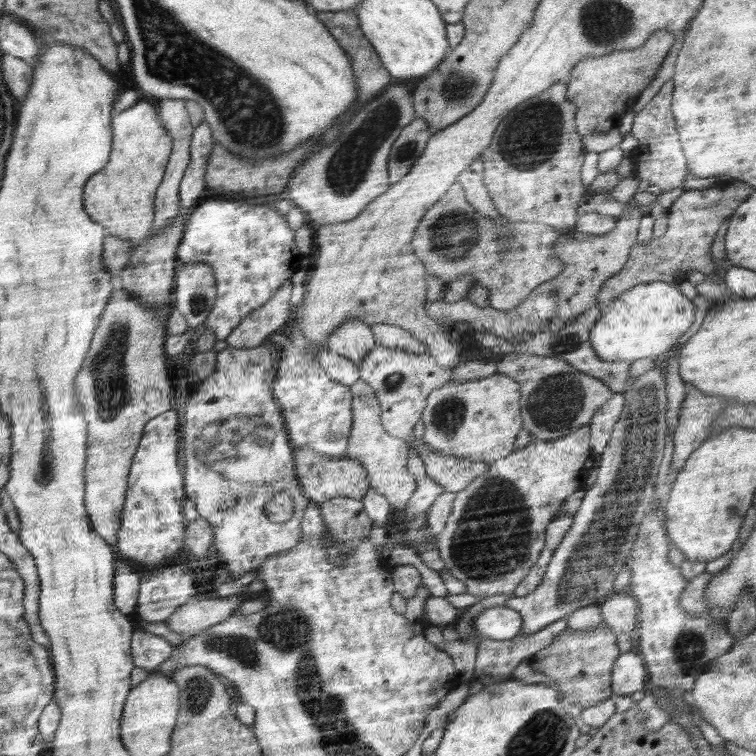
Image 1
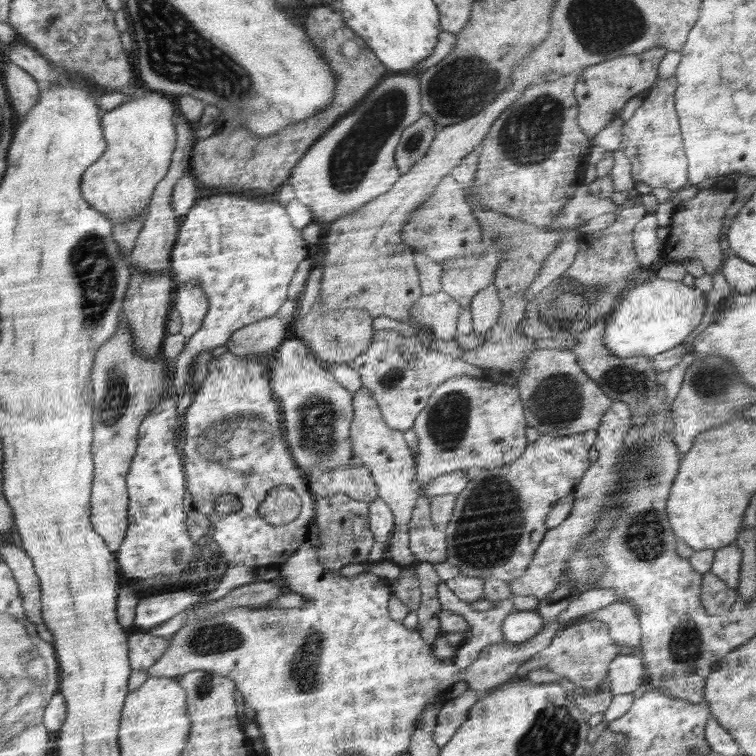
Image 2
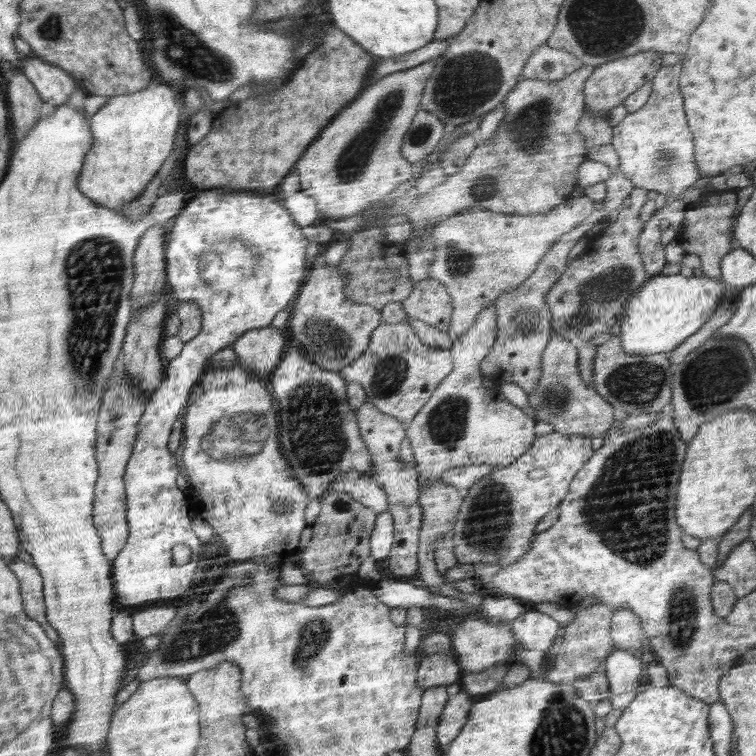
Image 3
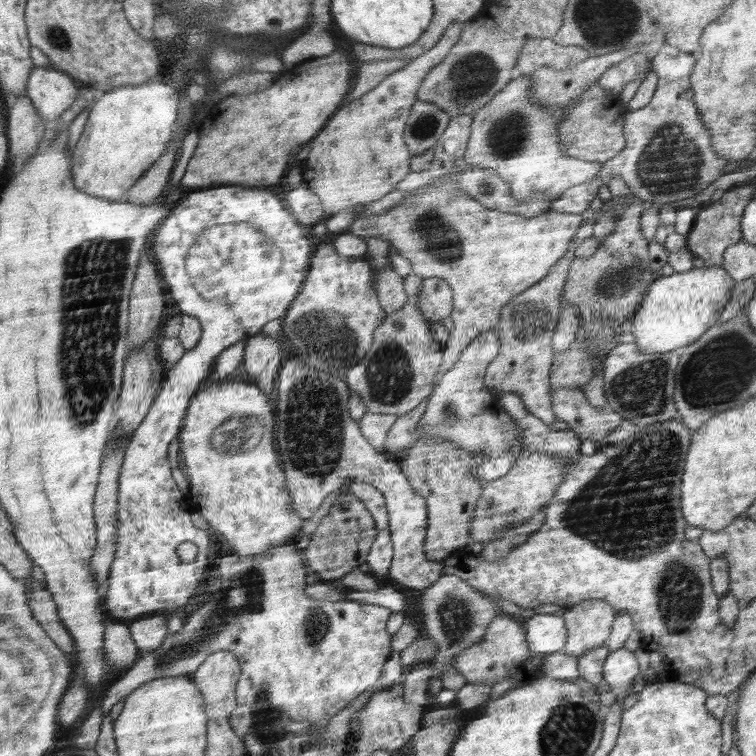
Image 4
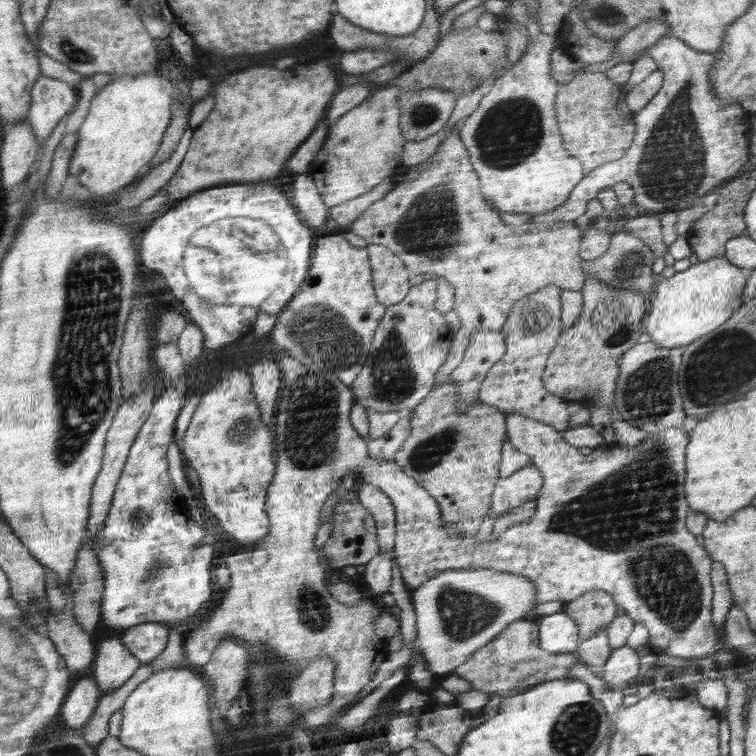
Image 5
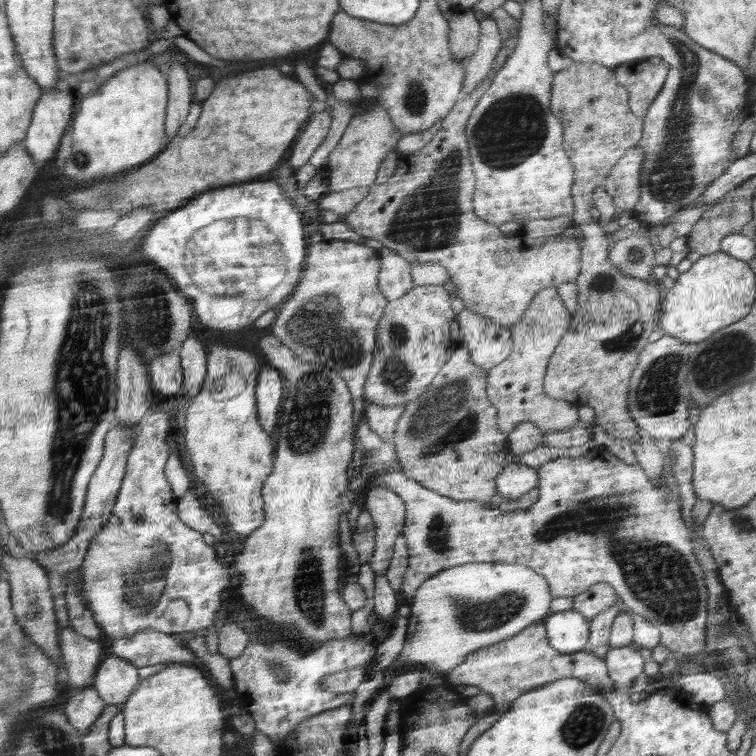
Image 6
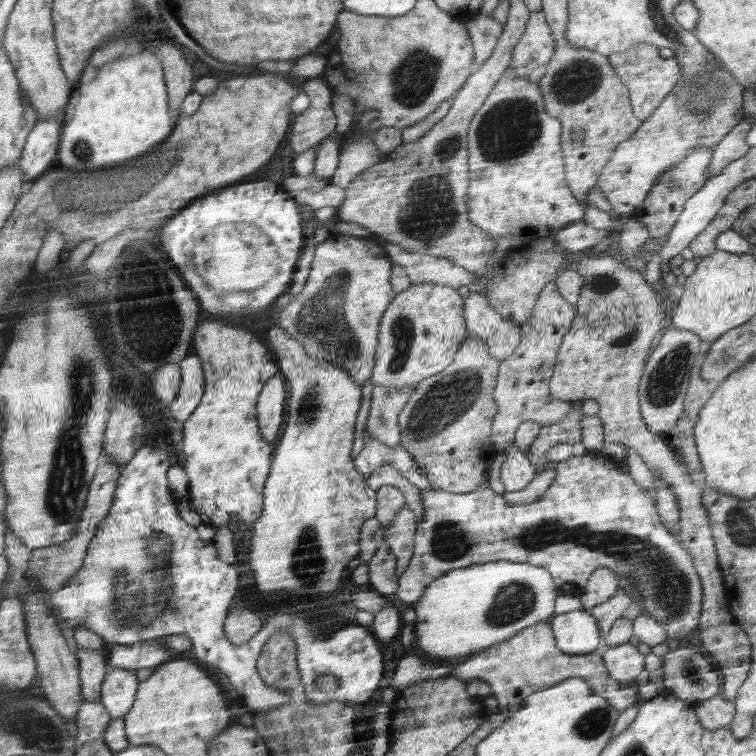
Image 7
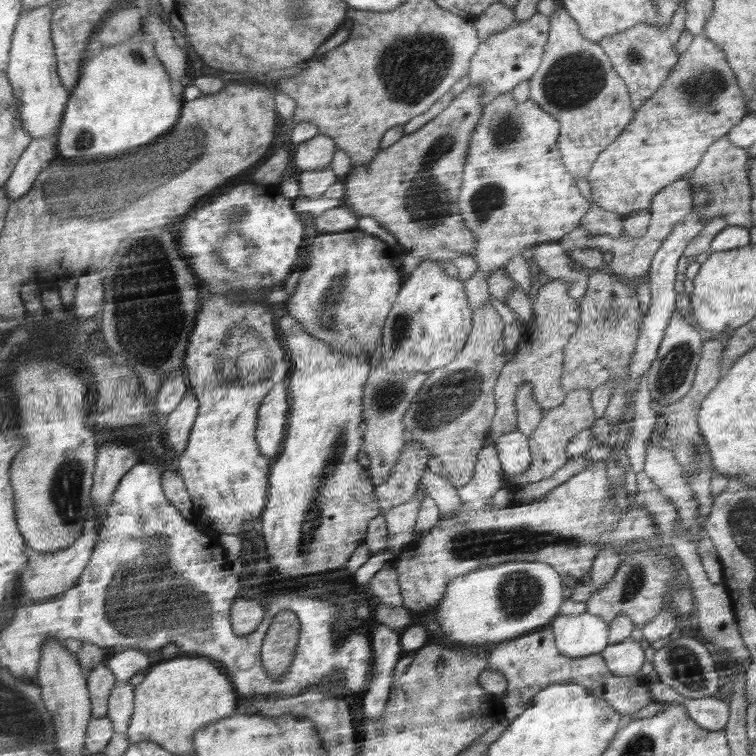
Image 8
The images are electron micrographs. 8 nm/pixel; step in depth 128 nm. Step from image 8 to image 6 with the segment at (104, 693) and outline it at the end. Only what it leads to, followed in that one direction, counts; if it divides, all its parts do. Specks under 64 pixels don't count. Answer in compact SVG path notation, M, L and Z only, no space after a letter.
M69 625L61 630L61 646L65 656L67 682L73 690L94 687L102 646L99 641L77 635Z

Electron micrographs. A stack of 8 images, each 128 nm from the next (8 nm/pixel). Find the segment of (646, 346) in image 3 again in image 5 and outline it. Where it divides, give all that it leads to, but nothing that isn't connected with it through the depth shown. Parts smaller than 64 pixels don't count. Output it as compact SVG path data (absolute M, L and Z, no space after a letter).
M726 256L699 261L688 270L675 273L655 285L650 308L643 317L643 332L660 348L685 347L698 341L700 336L726 324L744 305L743 290L751 274L751 269L736 266Z

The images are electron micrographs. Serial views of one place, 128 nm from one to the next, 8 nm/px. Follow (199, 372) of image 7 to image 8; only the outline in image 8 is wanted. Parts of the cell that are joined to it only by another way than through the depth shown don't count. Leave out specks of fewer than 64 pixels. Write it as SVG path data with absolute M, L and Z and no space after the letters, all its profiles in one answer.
M188 386L183 399L176 405L176 408L168 414L165 430L167 431L168 442L172 445L176 456L180 458L186 450L190 431L196 420L196 413L199 407L198 396Z

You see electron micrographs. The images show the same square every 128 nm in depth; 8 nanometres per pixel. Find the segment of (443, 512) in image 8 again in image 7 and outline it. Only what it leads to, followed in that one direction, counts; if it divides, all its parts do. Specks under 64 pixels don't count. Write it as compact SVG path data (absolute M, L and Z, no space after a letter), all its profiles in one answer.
M364 432L364 448L362 448L362 452L358 454L356 458L356 470L359 470L360 474L367 479L371 474L378 472L380 468L384 465L395 466L397 471L403 475L408 482L410 482L414 487L417 487L421 491L424 490L438 490L432 489L432 485L428 483L428 478L426 478L425 474L421 474L419 472L419 467L412 461L412 457L410 457L410 452L406 451L401 446L394 446L394 448L388 448L388 446L384 446L382 442L378 440L374 440L374 438L370 438L370 434L368 432Z

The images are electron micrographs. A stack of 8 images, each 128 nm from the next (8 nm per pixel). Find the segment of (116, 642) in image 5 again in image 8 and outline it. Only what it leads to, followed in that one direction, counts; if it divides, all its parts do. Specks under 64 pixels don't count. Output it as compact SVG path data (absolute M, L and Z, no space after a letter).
M117 682L111 688L112 692L110 692L110 698L108 698L108 710L106 715L112 721L113 731L115 733L125 733L130 724L133 713L134 689L135 687L129 682Z

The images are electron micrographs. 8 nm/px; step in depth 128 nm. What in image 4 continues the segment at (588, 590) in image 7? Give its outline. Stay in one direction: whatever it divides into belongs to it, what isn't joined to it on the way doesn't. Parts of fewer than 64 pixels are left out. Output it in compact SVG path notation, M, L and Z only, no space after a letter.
M584 600L566 609L567 640L562 650L568 656L580 657L605 644L619 612L605 600Z

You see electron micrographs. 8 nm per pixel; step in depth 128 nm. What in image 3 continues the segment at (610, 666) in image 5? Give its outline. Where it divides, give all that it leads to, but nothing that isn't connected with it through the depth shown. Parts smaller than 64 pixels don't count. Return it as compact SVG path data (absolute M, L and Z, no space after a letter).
M614 649L603 662L607 679L610 683L610 693L624 694L634 690L638 684L638 678L642 674L642 664L636 656L622 649Z

